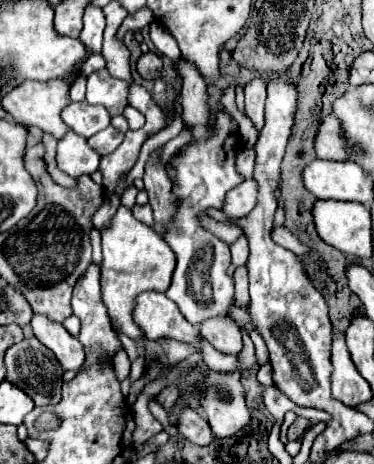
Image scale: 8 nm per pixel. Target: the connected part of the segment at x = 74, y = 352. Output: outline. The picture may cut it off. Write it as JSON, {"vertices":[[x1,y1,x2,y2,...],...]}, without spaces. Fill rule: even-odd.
{"vertices":[[32,313,30,325,34,337,56,355,62,369,80,369,80,365,84,363,84,349,80,341,64,329,62,323,52,323,52,319,48,319,46,315]]}

